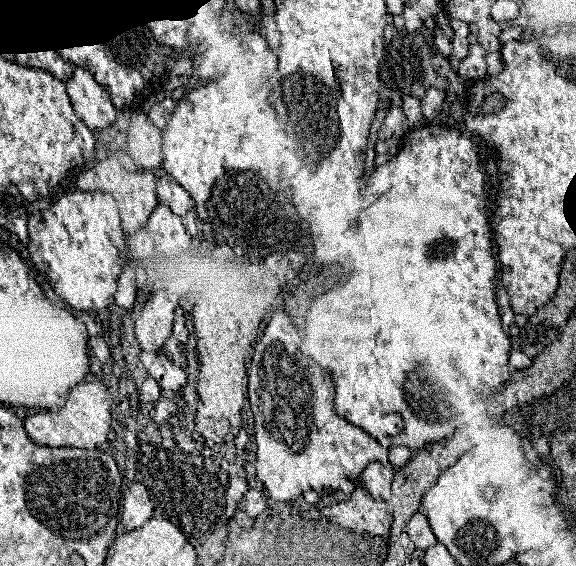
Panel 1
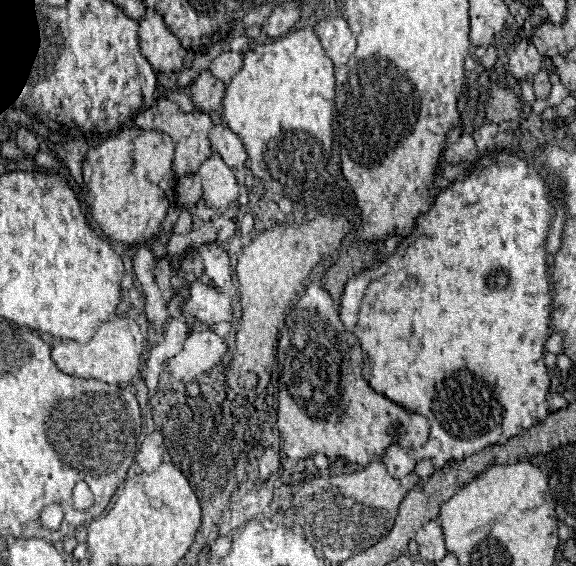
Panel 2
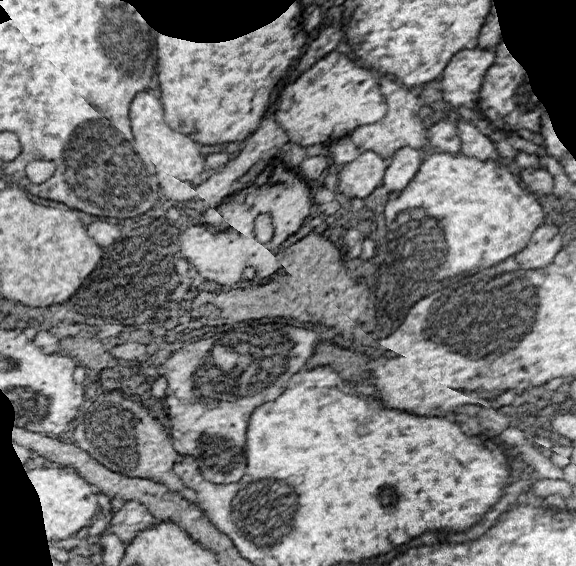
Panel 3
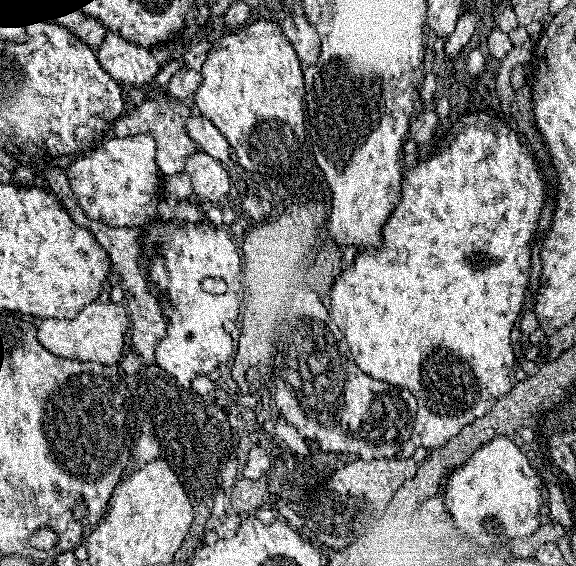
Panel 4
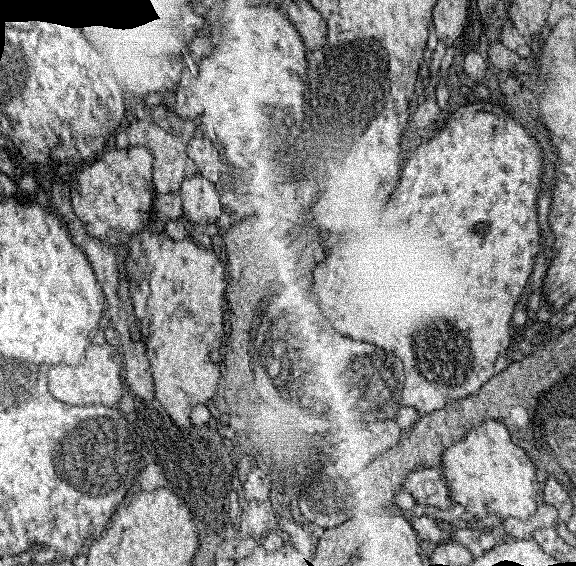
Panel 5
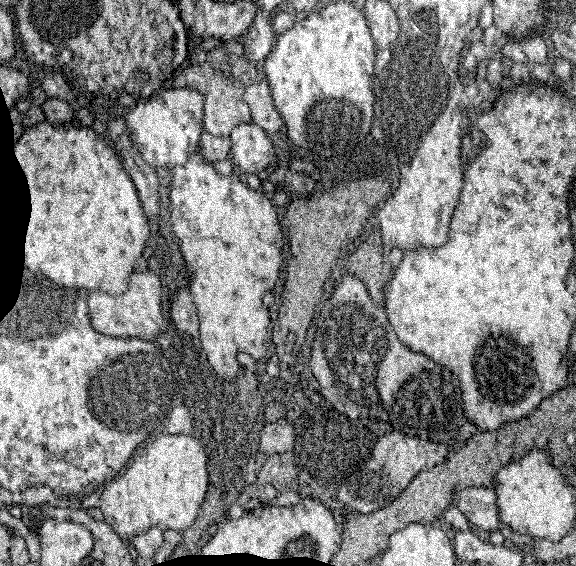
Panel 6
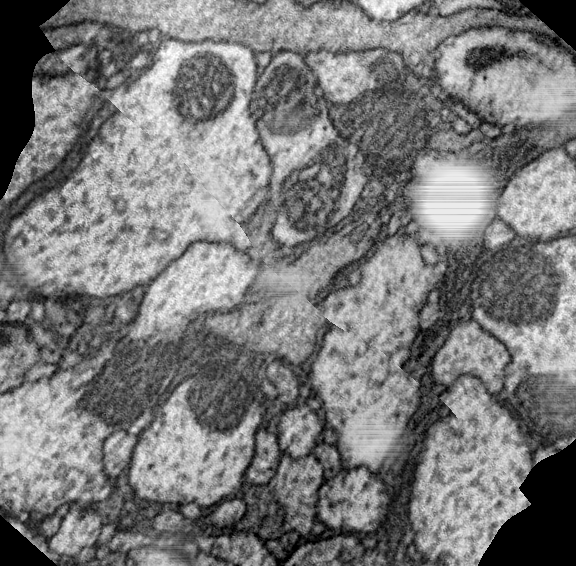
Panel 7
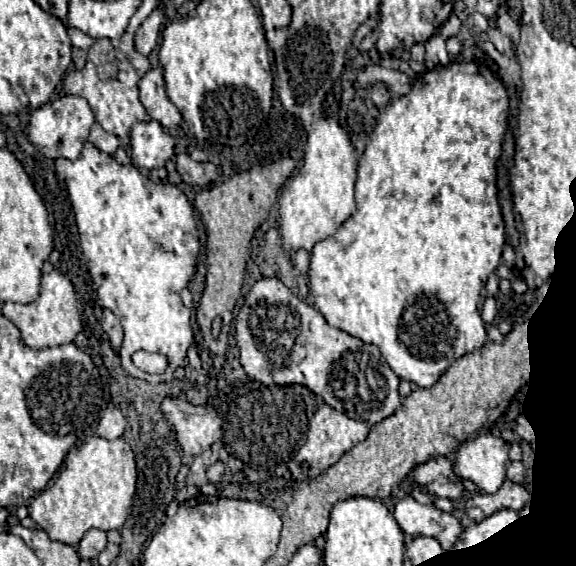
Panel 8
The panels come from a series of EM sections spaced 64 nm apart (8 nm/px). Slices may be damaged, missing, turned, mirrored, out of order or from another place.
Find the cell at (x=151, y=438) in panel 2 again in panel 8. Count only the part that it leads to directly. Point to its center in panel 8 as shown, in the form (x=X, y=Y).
(x=112, y=426)

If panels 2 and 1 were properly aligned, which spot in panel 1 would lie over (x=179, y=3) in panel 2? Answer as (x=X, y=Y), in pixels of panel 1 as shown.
(x=108, y=61)

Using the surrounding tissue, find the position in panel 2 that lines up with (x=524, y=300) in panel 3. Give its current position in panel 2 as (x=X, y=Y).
(x=380, y=71)

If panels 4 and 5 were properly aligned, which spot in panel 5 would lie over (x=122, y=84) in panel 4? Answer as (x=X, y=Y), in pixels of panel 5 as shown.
(x=125, y=90)

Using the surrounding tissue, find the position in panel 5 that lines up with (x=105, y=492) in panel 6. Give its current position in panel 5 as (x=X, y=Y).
(x=88, y=554)

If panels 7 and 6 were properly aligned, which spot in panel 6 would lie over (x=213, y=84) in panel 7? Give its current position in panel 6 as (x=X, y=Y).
(x=500, y=376)

